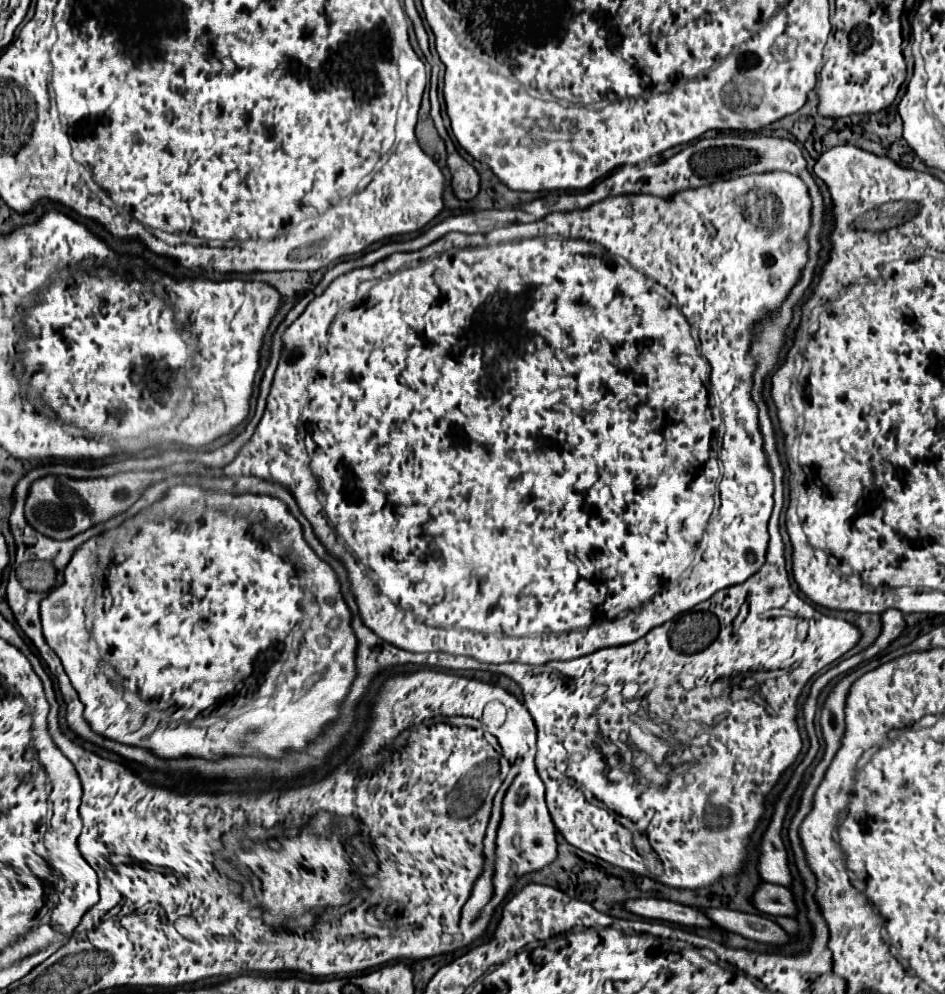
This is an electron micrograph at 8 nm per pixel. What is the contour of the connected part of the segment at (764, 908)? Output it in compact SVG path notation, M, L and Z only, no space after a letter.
M761 884L761 888L753 894L753 906L759 912L771 914L771 916L791 916L795 918L799 914L793 892L785 886L775 884Z

